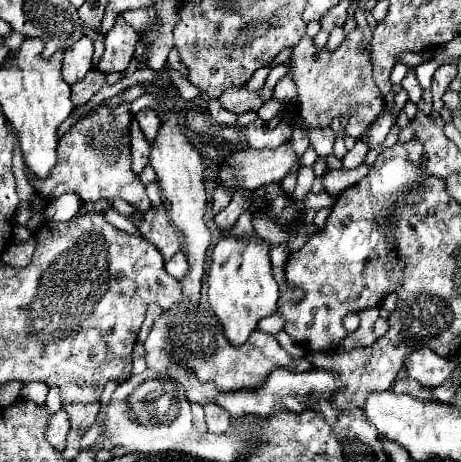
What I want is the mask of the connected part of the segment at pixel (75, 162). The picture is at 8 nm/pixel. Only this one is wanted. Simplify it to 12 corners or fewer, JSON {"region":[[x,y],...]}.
{"region":[[130,104],[96,108],[58,142],[44,198],[152,204],[130,168]]}

